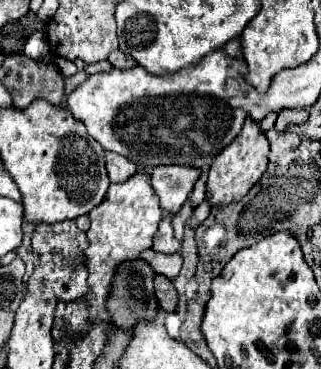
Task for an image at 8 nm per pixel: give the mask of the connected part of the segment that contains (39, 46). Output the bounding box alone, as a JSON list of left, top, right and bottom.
[23,31,49,59]

